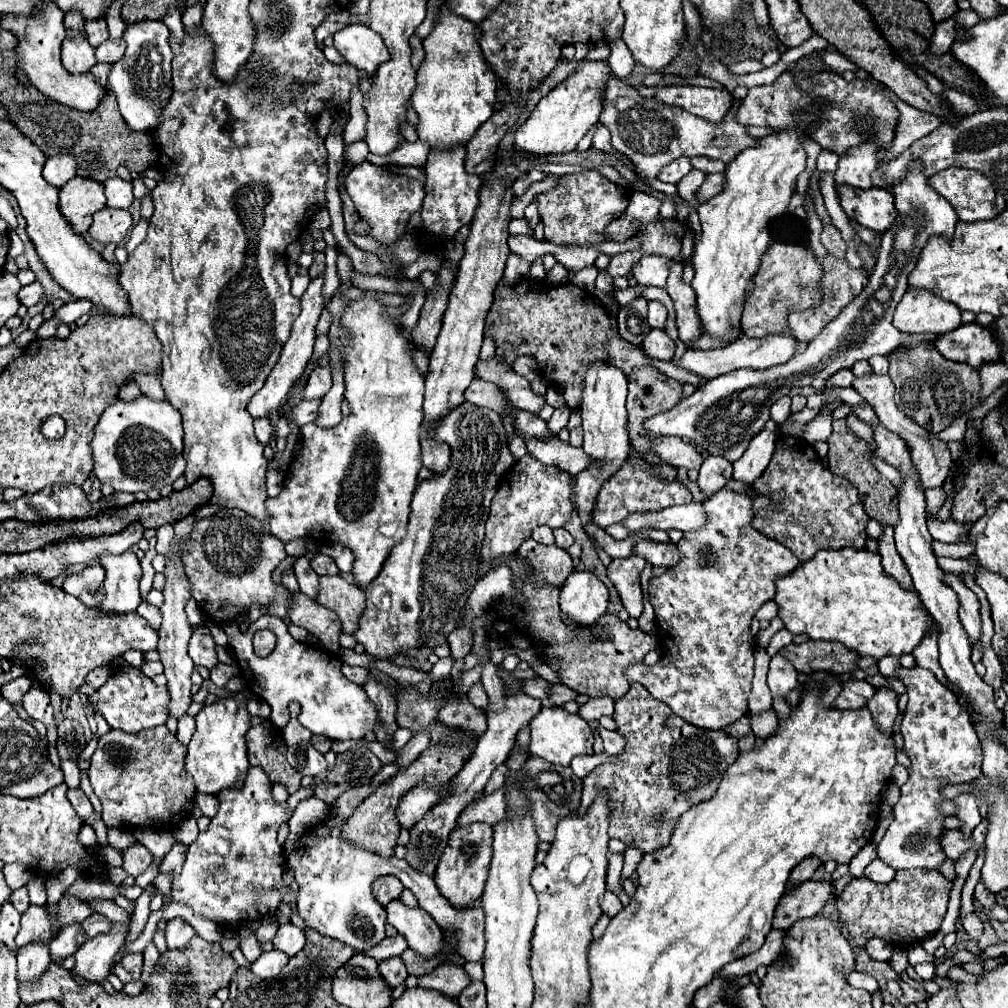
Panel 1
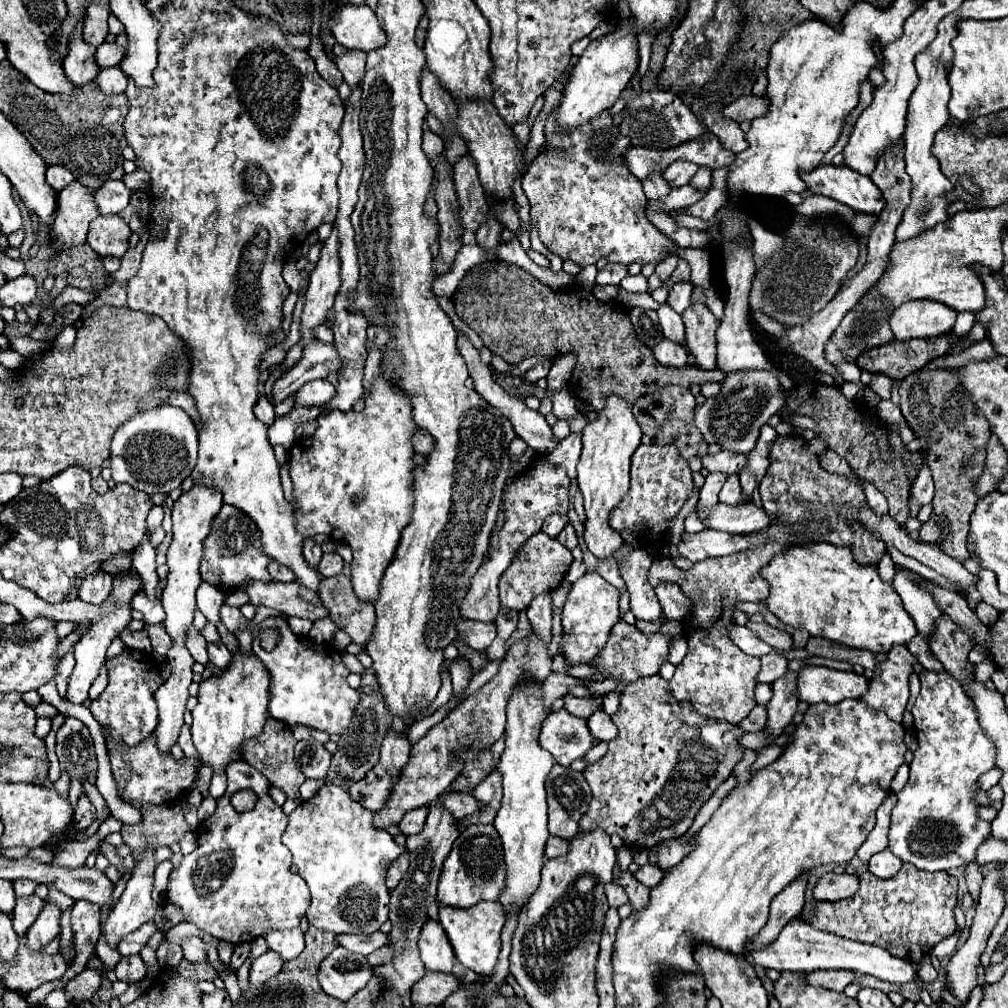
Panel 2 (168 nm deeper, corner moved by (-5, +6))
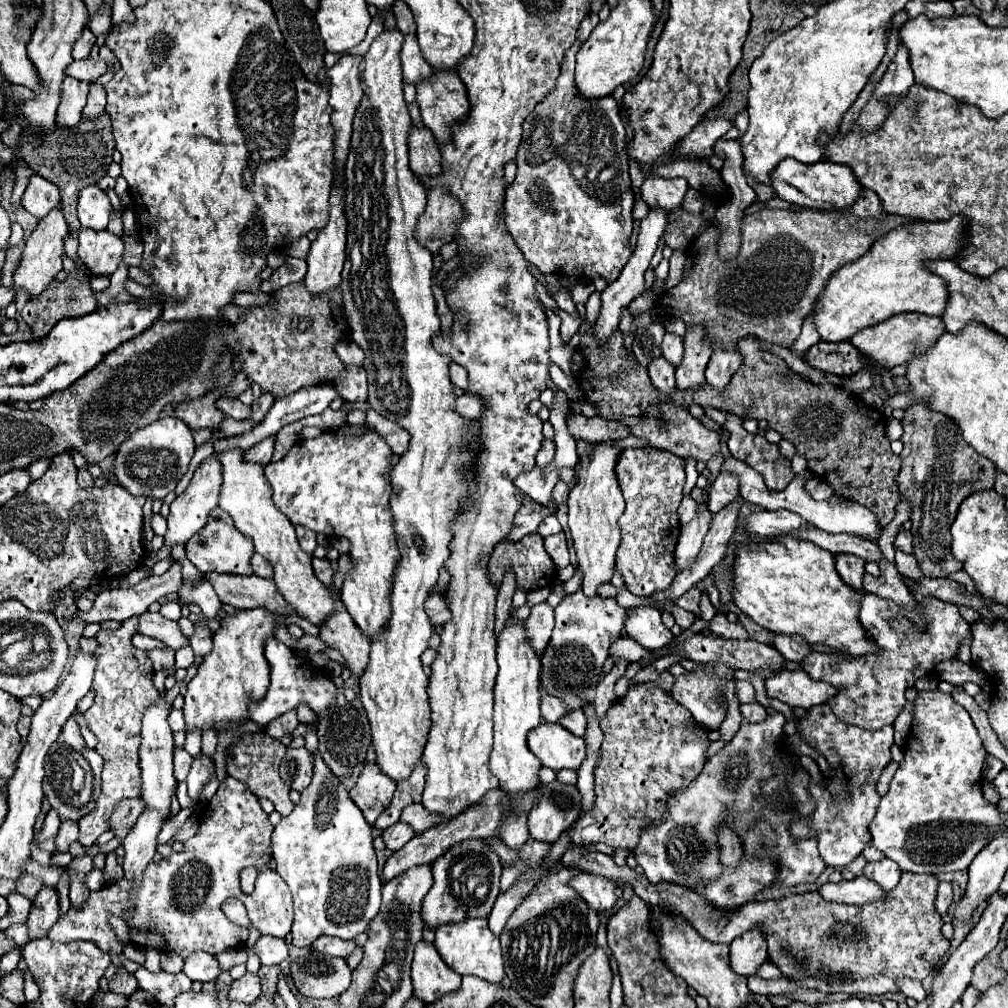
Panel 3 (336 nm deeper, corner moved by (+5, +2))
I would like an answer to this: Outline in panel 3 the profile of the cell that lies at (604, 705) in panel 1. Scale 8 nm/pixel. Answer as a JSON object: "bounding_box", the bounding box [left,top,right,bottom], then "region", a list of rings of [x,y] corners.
{"bounding_box":[540,694,568,722],"region":[[[542,694],[540,712],[542,712],[542,718],[544,718],[546,722],[558,722],[560,716],[564,716],[568,710],[566,710],[566,706],[562,704],[562,700],[558,700],[558,698],[554,698],[554,696],[548,696],[548,694]]]}

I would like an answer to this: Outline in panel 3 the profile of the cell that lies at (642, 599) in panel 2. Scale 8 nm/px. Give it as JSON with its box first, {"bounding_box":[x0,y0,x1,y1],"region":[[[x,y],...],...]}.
{"bounding_box":[624,608,674,652],"region":[[[632,608],[624,630],[632,640],[652,652],[668,646],[674,638],[674,634],[662,624],[658,608]]]}

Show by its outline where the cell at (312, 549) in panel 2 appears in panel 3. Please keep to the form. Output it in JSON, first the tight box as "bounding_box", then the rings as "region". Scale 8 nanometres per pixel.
{"bounding_box":[296,526,316,554],"region":[[[296,526],[296,534],[298,534],[298,542],[300,542],[300,548],[308,554],[314,552],[316,548],[316,534],[312,530],[306,530],[302,526]]]}

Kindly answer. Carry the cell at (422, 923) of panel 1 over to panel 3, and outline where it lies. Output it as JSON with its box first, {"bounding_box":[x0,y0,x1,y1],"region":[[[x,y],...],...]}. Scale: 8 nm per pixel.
{"bounding_box":[412,942,460,1004],"region":[[[418,942],[412,960],[412,996],[422,1000],[424,1004],[432,1004],[440,1000],[444,994],[458,990],[460,976],[446,966],[440,958],[438,950],[430,942]]]}

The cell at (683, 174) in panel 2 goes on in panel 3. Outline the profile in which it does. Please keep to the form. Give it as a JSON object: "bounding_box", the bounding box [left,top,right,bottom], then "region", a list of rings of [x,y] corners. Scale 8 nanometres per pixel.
{"bounding_box":[640,178,688,212],"region":[[[646,178],[640,196],[648,204],[648,208],[660,208],[664,212],[670,212],[678,208],[684,200],[684,194],[688,190],[688,182],[682,178]]]}

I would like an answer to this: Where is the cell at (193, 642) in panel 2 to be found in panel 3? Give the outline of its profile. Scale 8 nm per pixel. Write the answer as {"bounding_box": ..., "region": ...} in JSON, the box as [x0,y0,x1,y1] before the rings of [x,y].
{"bounding_box":[138,612,188,650],"region":[[[146,612],[138,618],[138,632],[152,636],[152,638],[158,638],[174,650],[188,644],[188,638],[180,632],[180,628],[174,620],[168,620],[162,614],[154,614],[154,612]]]}

